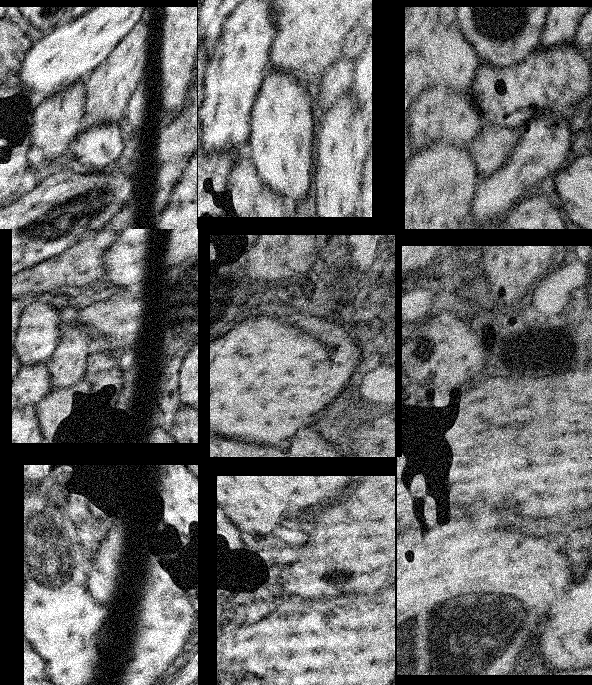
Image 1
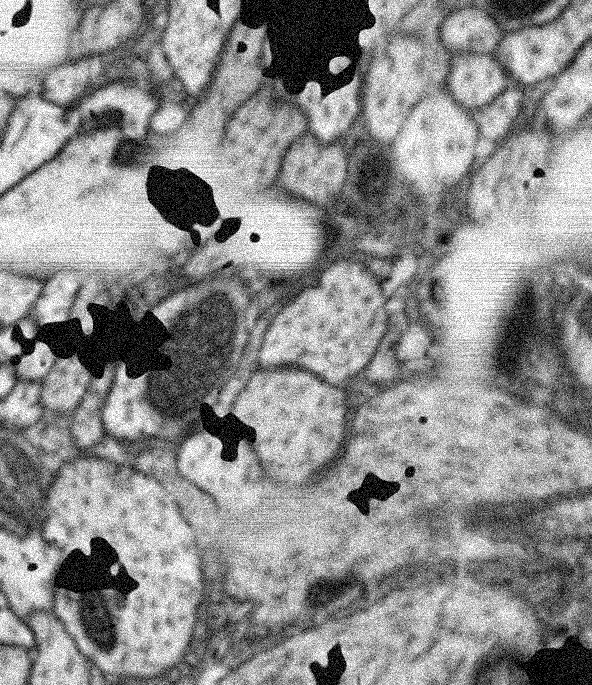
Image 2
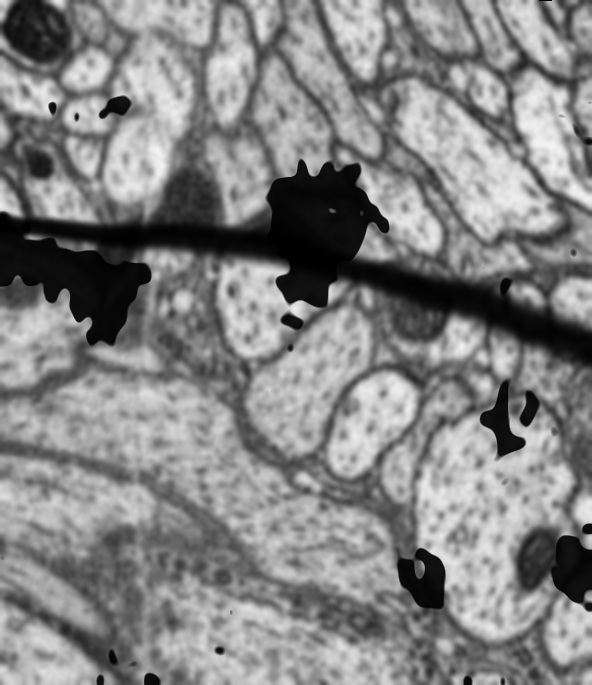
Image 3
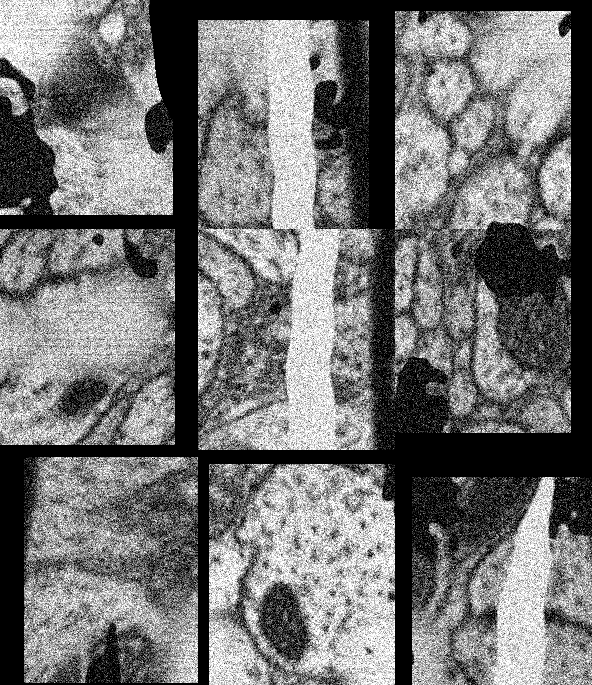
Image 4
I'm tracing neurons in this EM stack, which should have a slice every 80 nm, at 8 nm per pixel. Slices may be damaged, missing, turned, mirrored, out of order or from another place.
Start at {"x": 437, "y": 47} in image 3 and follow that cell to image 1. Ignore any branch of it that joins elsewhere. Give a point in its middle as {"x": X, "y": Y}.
{"x": 110, "y": 85}

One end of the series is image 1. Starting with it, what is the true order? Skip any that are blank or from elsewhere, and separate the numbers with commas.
1, 4, 2, 3

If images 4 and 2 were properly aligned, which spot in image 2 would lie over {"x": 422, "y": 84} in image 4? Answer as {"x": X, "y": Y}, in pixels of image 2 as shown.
{"x": 438, "y": 83}

